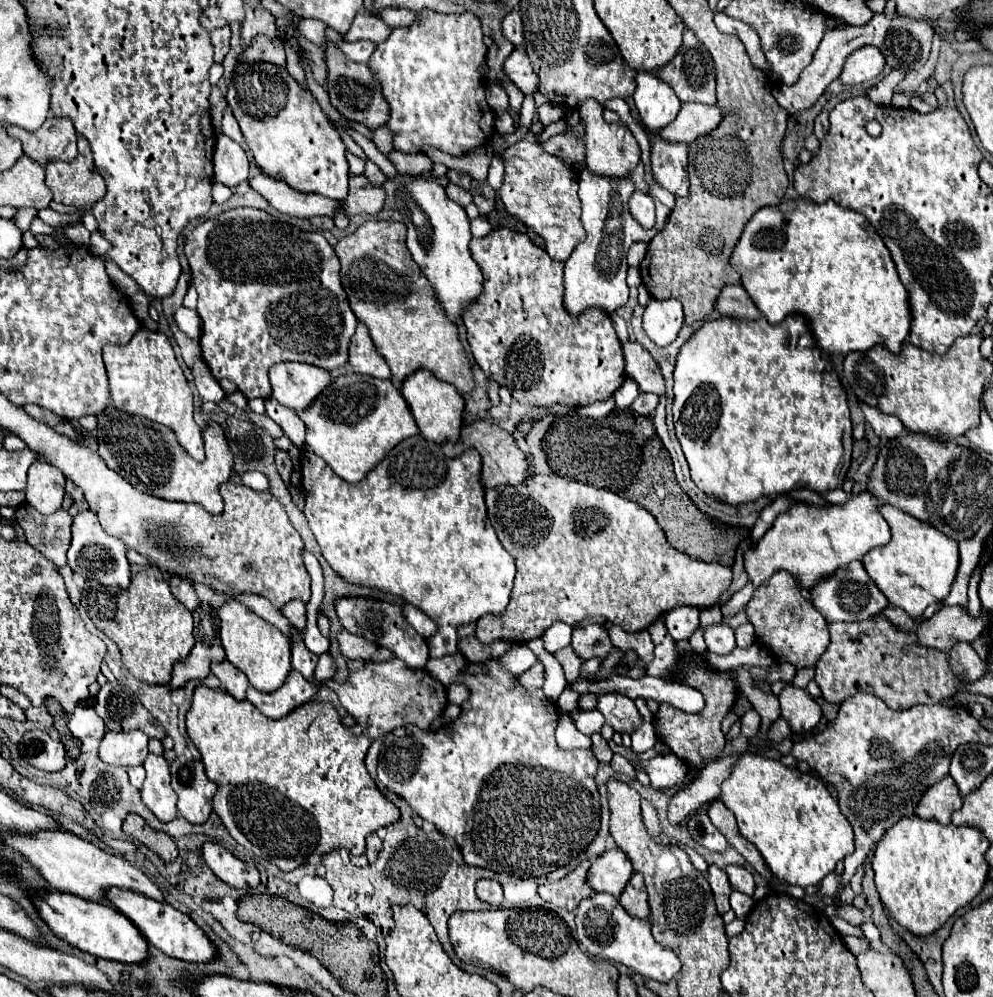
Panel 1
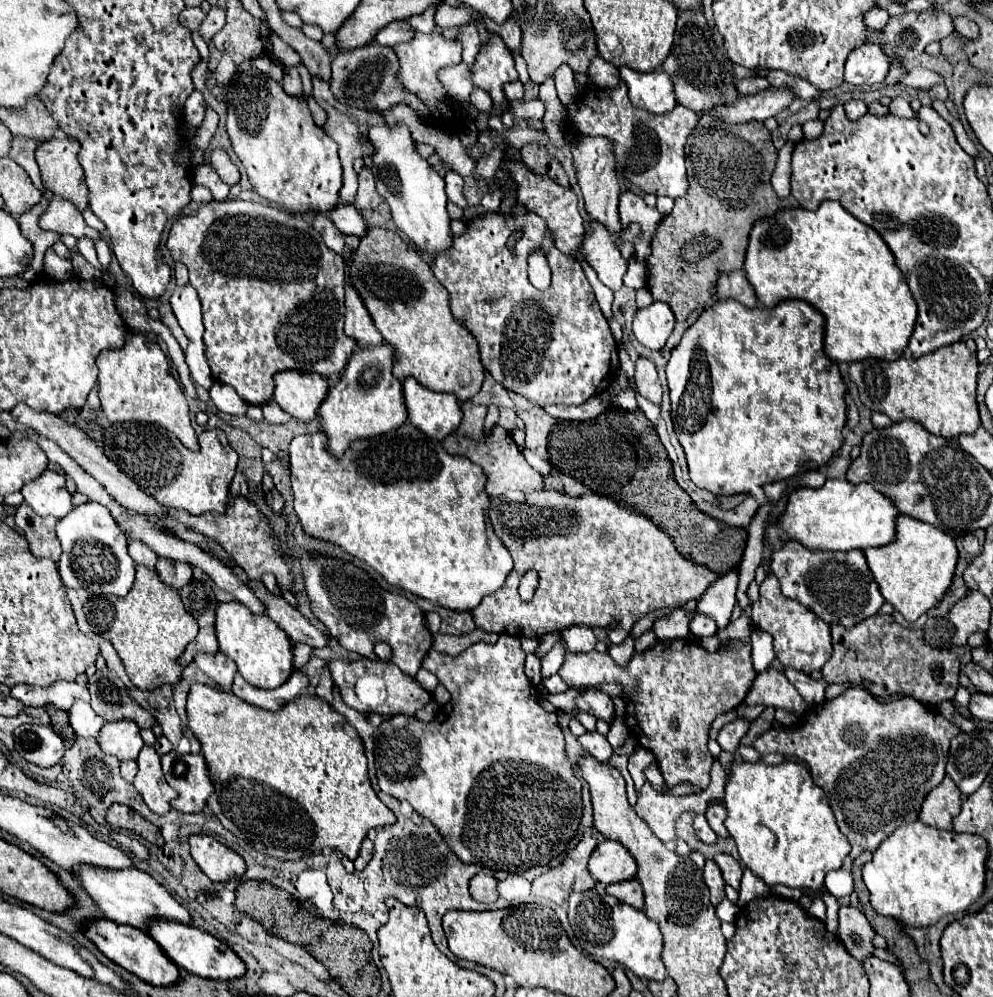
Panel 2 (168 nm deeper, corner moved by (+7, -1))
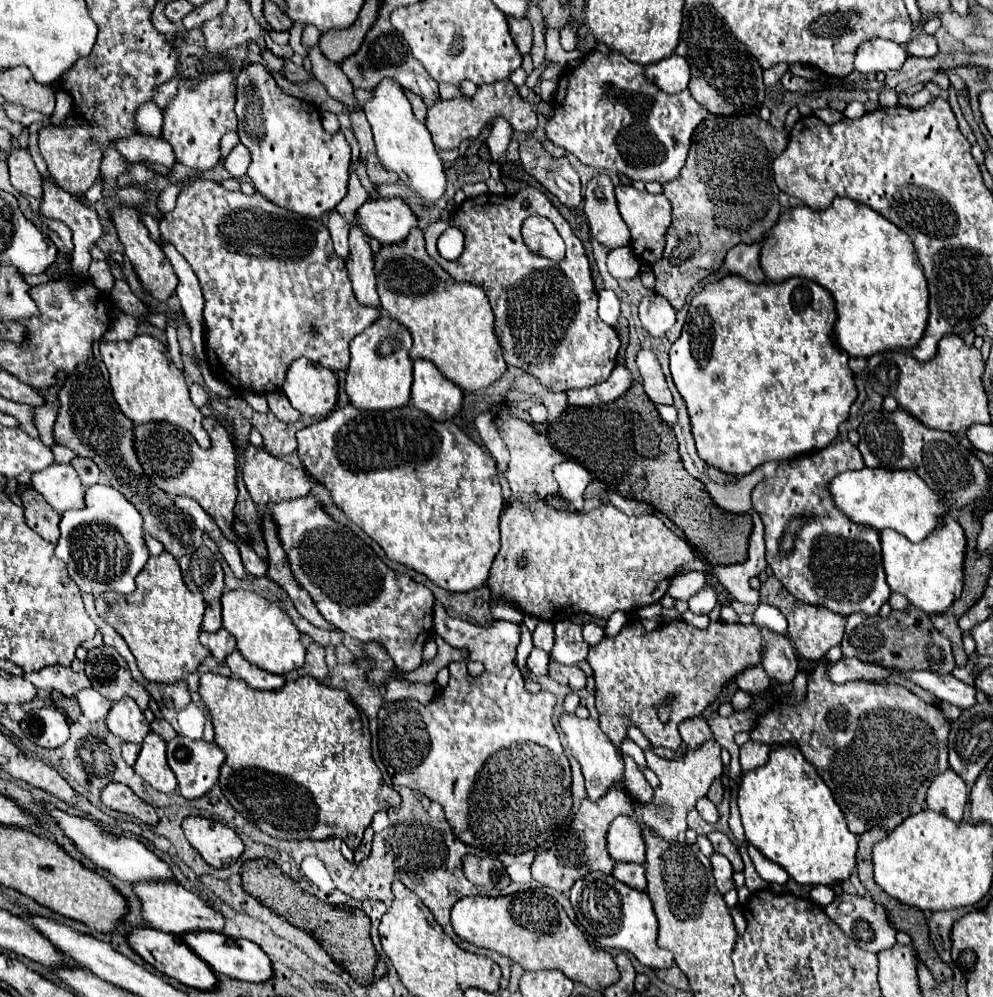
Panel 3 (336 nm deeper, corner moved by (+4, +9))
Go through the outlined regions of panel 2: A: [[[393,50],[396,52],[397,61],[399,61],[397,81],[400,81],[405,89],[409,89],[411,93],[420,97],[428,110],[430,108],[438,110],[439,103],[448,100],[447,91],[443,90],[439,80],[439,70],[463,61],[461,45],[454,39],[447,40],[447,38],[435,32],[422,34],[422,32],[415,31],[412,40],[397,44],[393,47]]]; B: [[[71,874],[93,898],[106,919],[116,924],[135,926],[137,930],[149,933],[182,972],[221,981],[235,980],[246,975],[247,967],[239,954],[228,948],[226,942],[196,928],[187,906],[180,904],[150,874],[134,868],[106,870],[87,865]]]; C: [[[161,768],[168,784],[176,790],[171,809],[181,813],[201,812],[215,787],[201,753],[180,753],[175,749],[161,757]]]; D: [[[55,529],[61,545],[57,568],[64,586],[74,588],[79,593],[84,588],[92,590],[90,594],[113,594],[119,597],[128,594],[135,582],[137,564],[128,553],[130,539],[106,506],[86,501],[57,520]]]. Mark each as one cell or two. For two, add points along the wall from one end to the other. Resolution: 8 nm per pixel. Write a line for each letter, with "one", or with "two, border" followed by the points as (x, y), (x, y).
A: one
B: two, border (192, 925), (168, 919), (156, 919), (150, 924), (147, 931)
C: one
D: one

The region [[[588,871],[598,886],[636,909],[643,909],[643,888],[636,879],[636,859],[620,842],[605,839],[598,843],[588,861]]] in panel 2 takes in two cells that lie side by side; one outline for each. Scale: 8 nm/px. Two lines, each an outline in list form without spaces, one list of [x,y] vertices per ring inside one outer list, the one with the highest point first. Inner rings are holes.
[[[605,839],[598,843],[588,861],[588,871],[598,886],[615,884],[636,877],[636,859],[620,842]]]
[[[636,877],[622,882],[616,882],[615,884],[605,885],[605,891],[617,898],[617,901],[624,902],[636,909],[643,909],[644,907],[644,896],[643,888],[636,879]]]

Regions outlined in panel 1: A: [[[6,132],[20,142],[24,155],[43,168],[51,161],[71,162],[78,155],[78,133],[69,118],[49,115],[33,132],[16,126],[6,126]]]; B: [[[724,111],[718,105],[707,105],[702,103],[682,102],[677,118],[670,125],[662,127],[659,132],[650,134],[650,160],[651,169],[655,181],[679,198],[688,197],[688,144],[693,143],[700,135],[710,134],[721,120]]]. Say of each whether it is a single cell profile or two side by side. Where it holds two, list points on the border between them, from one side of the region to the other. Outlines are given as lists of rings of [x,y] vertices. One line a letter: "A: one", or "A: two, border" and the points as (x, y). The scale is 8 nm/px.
A: one
B: two, border (658, 132), (657, 134), (660, 137), (668, 141), (685, 142), (687, 144)

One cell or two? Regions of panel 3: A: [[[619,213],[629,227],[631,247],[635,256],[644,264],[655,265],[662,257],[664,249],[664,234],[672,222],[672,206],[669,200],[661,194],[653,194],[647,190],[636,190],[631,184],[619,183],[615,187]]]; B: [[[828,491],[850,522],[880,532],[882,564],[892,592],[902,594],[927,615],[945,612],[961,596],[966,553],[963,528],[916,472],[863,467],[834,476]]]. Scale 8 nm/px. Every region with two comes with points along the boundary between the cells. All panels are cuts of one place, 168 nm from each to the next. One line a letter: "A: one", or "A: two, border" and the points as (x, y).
A: one
B: two, border (948, 513), (922, 539), (916, 542), (890, 528), (883, 529), (880, 532)

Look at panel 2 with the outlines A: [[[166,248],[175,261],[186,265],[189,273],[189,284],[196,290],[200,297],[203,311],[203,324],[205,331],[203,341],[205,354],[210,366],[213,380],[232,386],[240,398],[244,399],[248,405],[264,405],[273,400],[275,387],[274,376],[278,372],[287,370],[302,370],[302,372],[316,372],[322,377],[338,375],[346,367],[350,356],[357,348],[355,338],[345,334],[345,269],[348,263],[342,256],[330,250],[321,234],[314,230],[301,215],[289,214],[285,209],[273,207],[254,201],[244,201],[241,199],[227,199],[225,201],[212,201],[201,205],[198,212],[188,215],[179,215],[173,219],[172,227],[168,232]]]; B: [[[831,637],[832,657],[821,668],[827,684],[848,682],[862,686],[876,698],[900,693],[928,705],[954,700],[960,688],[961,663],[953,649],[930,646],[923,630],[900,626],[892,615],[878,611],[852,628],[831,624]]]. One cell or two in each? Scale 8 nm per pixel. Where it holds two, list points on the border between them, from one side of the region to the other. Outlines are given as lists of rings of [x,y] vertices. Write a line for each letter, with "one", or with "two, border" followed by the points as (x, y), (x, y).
A: one
B: one

